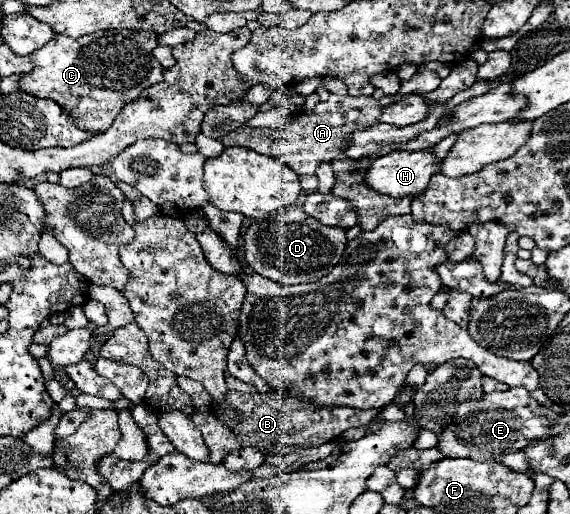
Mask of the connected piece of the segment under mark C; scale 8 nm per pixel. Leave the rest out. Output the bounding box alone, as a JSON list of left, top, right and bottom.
[18,29,162,135]

